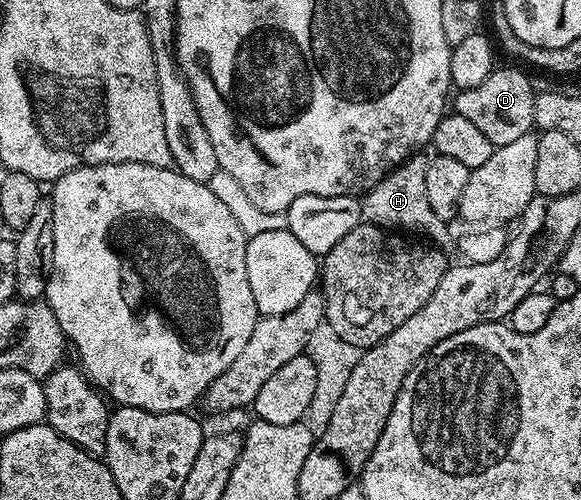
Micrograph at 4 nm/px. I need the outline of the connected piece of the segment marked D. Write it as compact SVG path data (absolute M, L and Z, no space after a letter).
M494 67L493 72L487 74L487 78L483 78L483 82L479 82L479 86L460 89L460 91L456 93L456 96L456 115L468 118L494 146L506 144L507 142L515 142L515 138L523 138L523 134L534 131L535 87L533 88L532 82L517 68Z

